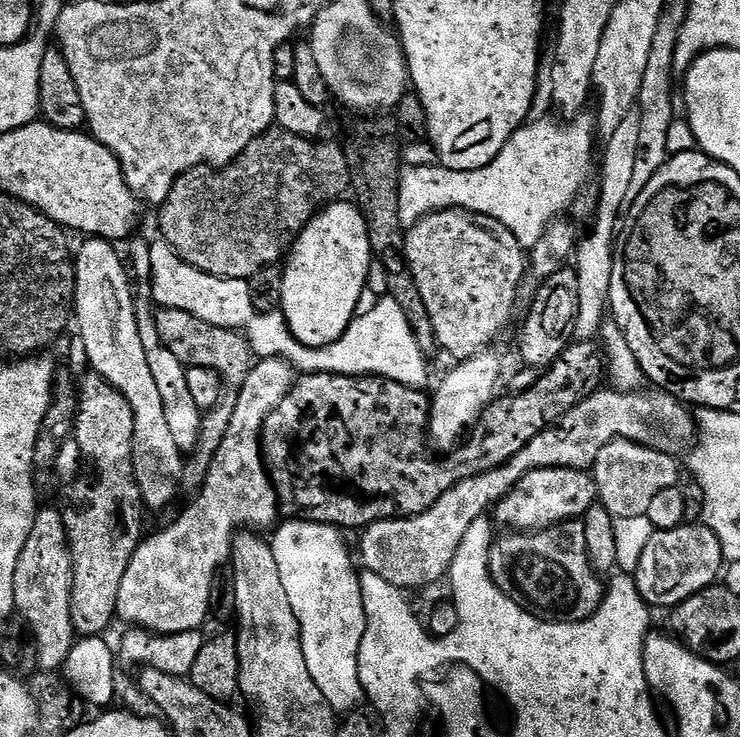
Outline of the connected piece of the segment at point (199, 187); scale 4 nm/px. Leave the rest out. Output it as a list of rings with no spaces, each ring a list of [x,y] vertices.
[[[273,126],[263,132],[238,158],[223,166],[199,164],[174,182],[168,200],[159,205],[159,235],[190,266],[220,279],[251,281],[263,268],[285,259],[316,213],[349,191],[350,166],[343,147],[316,144],[315,139]]]

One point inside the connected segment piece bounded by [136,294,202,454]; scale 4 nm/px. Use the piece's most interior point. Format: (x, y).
(183, 415)

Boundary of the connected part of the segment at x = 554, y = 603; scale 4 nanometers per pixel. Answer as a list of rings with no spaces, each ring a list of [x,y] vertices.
[[[583,519],[568,520],[539,532],[509,531],[488,551],[492,581],[515,604],[541,620],[573,624],[589,620],[600,608],[606,591],[605,581],[593,568],[586,550]]]

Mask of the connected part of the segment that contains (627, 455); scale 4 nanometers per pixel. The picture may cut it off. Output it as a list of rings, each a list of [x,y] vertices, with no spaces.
[[[615,440],[602,446],[596,463],[590,472],[596,481],[596,494],[610,514],[620,518],[647,516],[650,505],[661,490],[677,487],[680,481],[680,468],[677,457],[667,456],[653,448],[635,444],[629,440]]]

